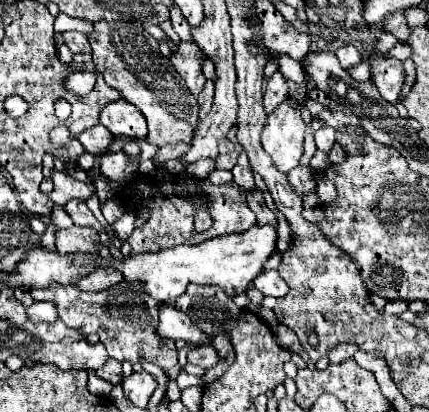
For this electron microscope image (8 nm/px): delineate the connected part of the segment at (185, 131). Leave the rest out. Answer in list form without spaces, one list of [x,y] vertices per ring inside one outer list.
[[[95,22],[93,24],[93,34],[89,36],[91,48],[93,48],[93,64],[95,68],[103,74],[105,82],[119,90],[121,96],[131,102],[133,106],[137,106],[143,116],[147,118],[149,124],[149,134],[147,134],[147,142],[149,144],[157,144],[157,146],[165,146],[169,142],[191,142],[193,138],[193,130],[197,124],[197,112],[199,112],[199,104],[197,98],[191,94],[189,88],[185,88],[183,80],[179,80],[179,74],[175,72],[175,68],[169,64],[169,60],[161,56],[161,46],[159,42],[139,24],[139,22]]]

